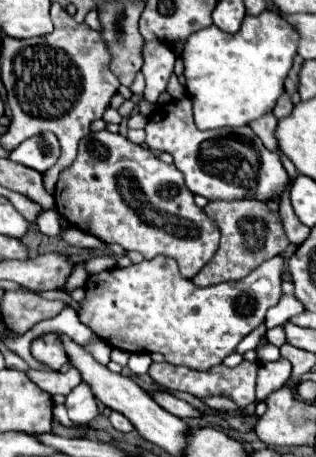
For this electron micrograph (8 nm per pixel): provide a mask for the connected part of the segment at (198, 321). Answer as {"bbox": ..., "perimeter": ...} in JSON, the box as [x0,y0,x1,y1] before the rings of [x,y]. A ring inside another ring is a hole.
{"bbox":[78,254,284,370],"perimeter":[[[162,254],[152,260],[142,260],[140,264],[88,276],[86,300],[80,304],[78,316],[112,348],[126,352],[160,352],[170,364],[188,366],[192,370],[210,370],[236,350],[238,342],[264,320],[270,306],[278,304],[282,296],[282,272],[284,258],[276,256],[262,262],[262,266],[252,270],[244,280],[198,288],[178,272],[174,258]]]}

